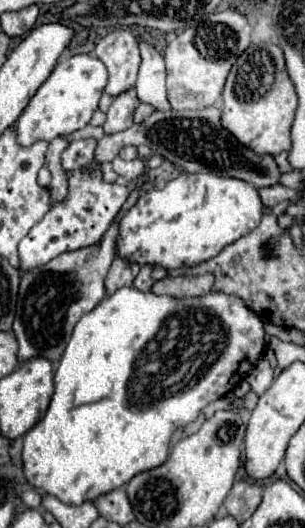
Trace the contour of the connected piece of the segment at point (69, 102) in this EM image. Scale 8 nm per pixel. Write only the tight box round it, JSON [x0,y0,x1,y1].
[16,55,106,147]

